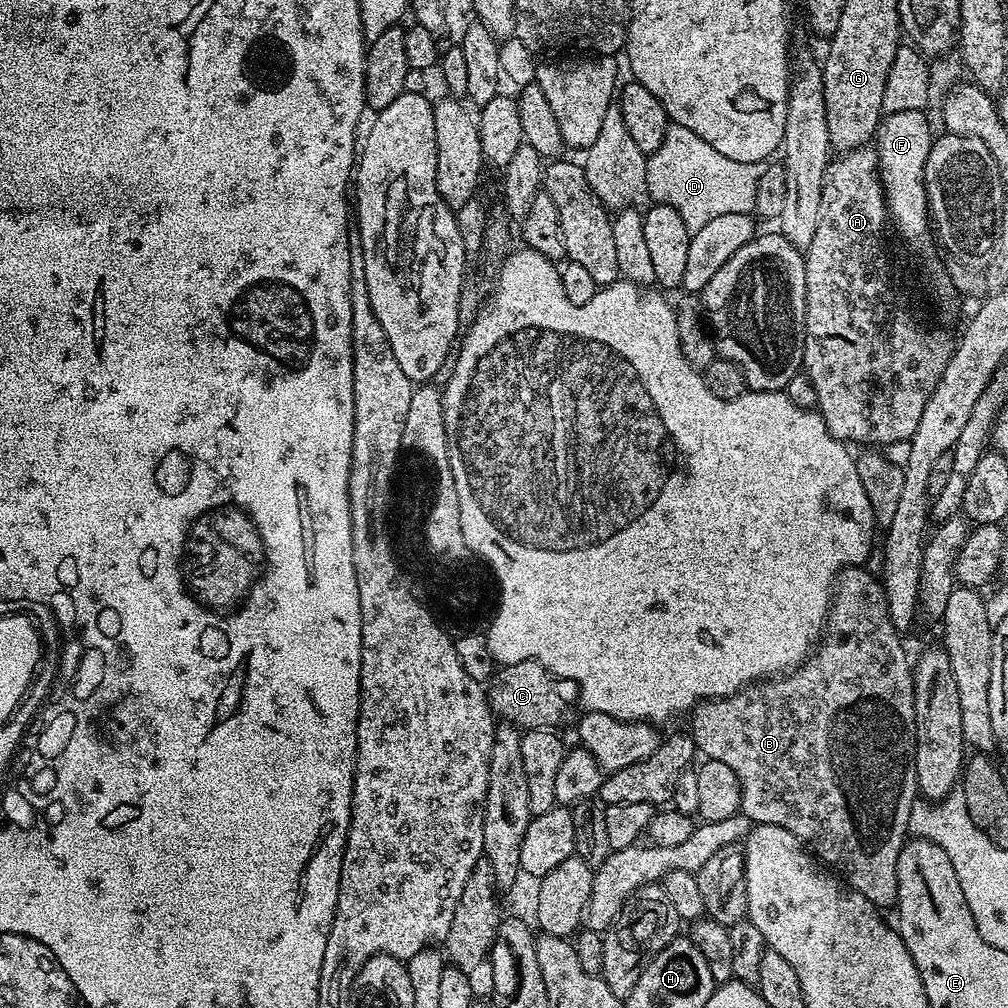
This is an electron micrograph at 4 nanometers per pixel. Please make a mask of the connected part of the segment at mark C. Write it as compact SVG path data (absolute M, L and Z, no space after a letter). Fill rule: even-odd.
M519 660L513 664L505 664L497 667L487 685L488 706L501 721L515 724L521 730L555 729L556 723L564 716L564 700L552 683L554 680L548 669L536 660Z

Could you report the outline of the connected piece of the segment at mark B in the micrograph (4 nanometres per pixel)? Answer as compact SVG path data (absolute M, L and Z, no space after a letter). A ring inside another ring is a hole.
M857 566L845 568L840 573L834 585L832 602L828 609L826 635L815 645L814 651L803 664L787 674L747 684L732 696L700 701L690 712L690 717L692 716L690 735L697 749L707 759L722 762L730 766L730 770L734 770L740 787L740 812L747 820L752 821L753 825L769 824L782 826L782 830L790 830L790 834L797 836L833 873L839 874L849 888L862 893L877 908L887 910L887 908L891 909L896 902L898 890L896 863L898 854L909 835L910 810L918 798L914 770L916 753L916 711L912 681L914 672L910 667L910 656L908 660L907 654L904 653L904 644L900 641L903 640L901 633L897 632L888 613L884 585L877 577L875 580L866 569L867 567Z

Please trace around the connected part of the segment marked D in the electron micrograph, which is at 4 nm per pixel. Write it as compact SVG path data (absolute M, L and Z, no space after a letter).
M669 123L662 146L650 153L647 162L649 197L655 203L674 206L691 233L722 214L748 214L754 209L761 169L750 162L734 162L734 158L718 154L710 142L698 138L698 134L686 130L686 126Z

